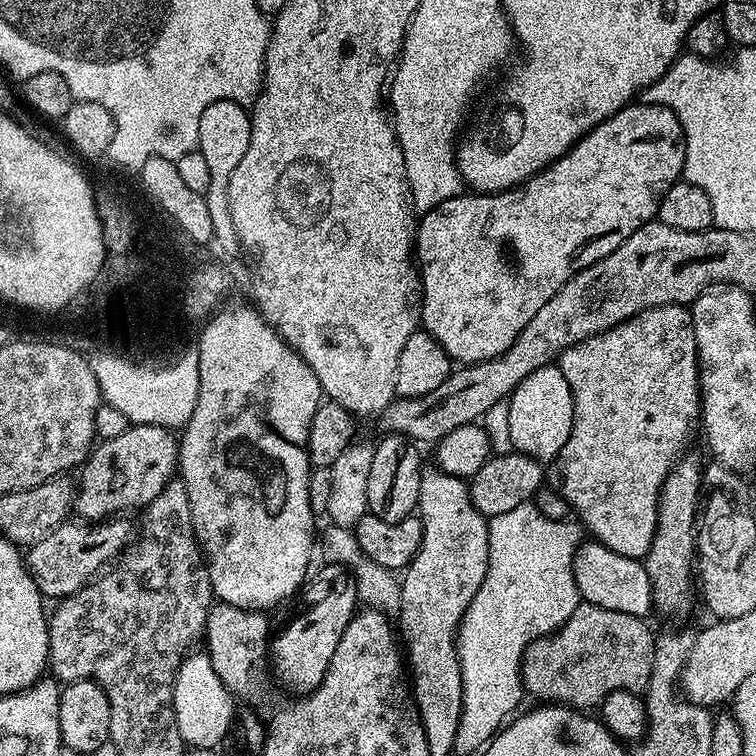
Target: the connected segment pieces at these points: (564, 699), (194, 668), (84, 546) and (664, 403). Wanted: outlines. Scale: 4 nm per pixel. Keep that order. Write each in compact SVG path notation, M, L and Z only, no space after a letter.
M581 603L570 618L550 636L532 641L520 663L524 691L536 702L595 709L614 690L643 693L653 679L657 637L639 616Z
M196 650L185 656L175 678L175 722L187 747L217 749L230 730L235 699L225 684L214 673L213 664L205 651Z
M112 518L107 522L65 522L42 538L42 542L26 549L28 572L34 578L40 595L63 598L82 590L103 573L129 547L134 524L128 518Z
M667 304L666 306L658 306L657 308L648 308L645 312L639 312L637 316L630 317L626 322L622 322L618 326L614 326L608 332L599 332L597 336L591 336L586 338L581 344L575 344L566 349L565 352L559 353L558 367L562 374L565 375L566 382L569 383L570 390L573 396L573 429L570 430L570 436L566 439L566 444L561 446L559 455L554 460L555 466L560 467L560 486L558 486L558 493L561 498L568 504L569 509L574 513L576 512L575 519L582 525L583 531L588 532L593 541L598 544L602 544L605 548L613 551L614 554L624 555L626 558L636 559L643 561L644 555L650 550L650 542L654 542L654 530L656 529L656 523L658 522L658 502L660 501L660 487L666 482L666 478L672 472L672 467L676 465L677 460L680 459L684 448L688 444L688 439L692 436L692 427L697 427L698 421L701 419L702 413L700 411L700 370L698 367L698 357L696 354L696 339L694 338L694 326L692 325L692 313L685 305L682 304Z

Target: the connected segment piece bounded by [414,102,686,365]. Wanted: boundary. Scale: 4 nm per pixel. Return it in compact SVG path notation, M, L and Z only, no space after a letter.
M633 102L608 120L603 120L597 128L590 130L577 144L572 145L565 156L561 156L538 175L531 176L516 188L491 194L461 194L423 213L416 226L414 245L414 260L418 265L422 289L420 324L423 331L429 332L444 347L446 354L461 365L479 364L481 360L492 360L495 356L501 356L515 342L520 331L530 322L530 318L534 318L534 314L538 314L538 310L542 310L542 306L546 306L546 302L554 298L554 294L567 280L574 278L574 274L578 274L586 266L606 258L606 254L618 250L618 246L622 246L622 242L626 242L626 238L630 238L634 230L657 219L660 199L666 194L666 190L670 190L672 184L681 179L685 154L684 131L670 109L657 104Z

